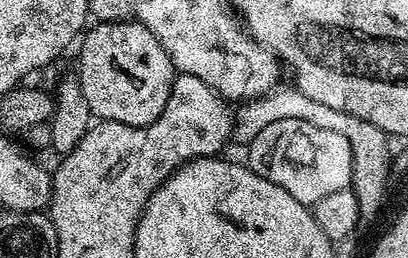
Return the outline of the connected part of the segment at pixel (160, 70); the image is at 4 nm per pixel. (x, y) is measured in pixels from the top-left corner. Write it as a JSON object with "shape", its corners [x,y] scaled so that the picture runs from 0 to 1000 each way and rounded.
{"shape":[[[328,70],[262,93],[233,89],[228,105],[199,143],[201,190],[191,202],[186,283],[223,453],[336,496],[382,473],[412,395],[431,291],[402,178],[392,178],[382,132],[373,132],[363,101],[341,93]]]}

